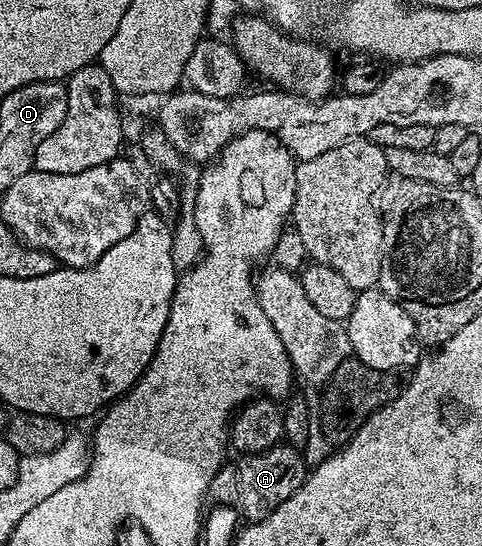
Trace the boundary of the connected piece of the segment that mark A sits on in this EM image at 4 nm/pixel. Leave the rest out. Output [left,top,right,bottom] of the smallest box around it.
[234,442,309,522]

